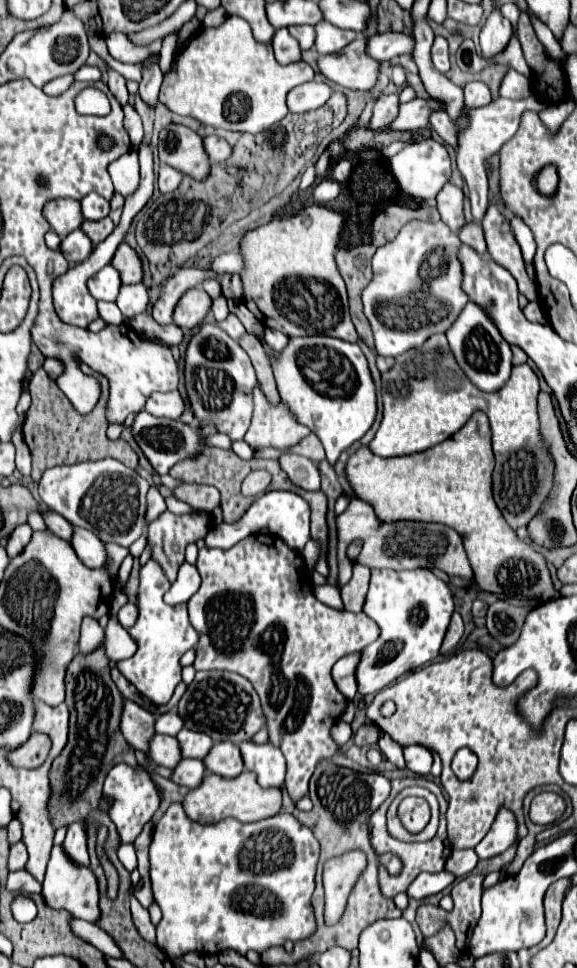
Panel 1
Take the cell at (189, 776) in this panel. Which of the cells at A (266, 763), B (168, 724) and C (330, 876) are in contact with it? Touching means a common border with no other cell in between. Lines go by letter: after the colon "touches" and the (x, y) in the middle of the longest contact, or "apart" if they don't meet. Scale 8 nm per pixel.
A: apart
B: apart
C: apart

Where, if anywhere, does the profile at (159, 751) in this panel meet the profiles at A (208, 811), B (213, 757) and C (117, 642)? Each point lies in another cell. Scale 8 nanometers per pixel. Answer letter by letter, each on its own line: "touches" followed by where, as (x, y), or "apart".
A: apart
B: apart
C: apart

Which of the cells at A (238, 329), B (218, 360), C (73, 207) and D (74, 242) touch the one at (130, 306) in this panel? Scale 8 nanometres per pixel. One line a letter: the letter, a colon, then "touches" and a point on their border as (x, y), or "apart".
A: apart
B: apart
C: apart
D: apart

